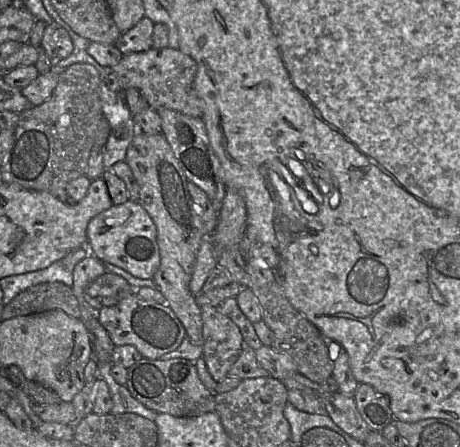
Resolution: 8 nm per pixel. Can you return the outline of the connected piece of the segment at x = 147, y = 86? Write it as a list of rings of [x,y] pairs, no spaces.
[[[150,48],[145,51],[123,55],[121,60],[111,67],[121,86],[121,92],[130,87],[141,91],[149,107],[167,108],[193,117],[202,117],[205,102],[198,96],[194,87],[197,64],[189,55],[180,49]]]

